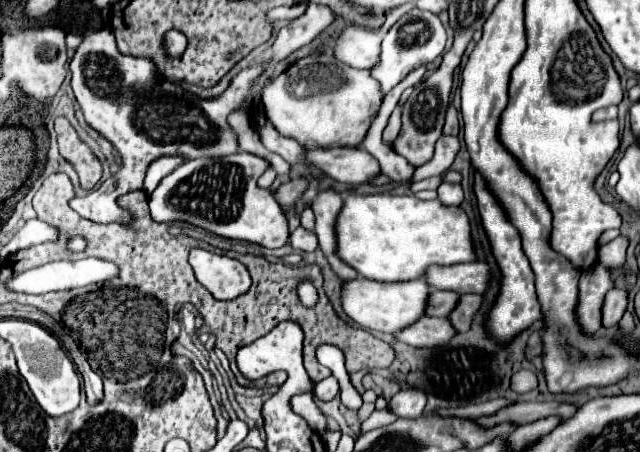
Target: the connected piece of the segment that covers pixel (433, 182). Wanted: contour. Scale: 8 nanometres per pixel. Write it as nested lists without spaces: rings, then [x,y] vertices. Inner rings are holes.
[[[432,176],[426,180],[420,180],[416,184],[412,184],[412,192],[420,192],[420,190],[438,190],[438,186],[442,184],[442,176]]]

